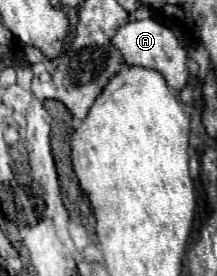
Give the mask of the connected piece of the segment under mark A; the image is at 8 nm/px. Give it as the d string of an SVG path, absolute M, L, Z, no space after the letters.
M144 19L144 21L130 21L128 25L120 27L116 37L112 39L116 49L120 49L120 53L124 55L126 65L140 65L146 69L154 69L158 73L164 75L166 83L170 89L180 91L186 87L190 73L188 73L188 55L184 45L178 41L178 37L174 35L174 31L154 19Z

